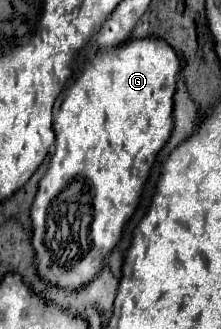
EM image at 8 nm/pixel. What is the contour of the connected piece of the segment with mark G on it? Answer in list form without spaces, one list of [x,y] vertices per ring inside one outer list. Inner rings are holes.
[[[148,37],[148,39],[130,39],[126,43],[122,43],[120,47],[112,47],[112,51],[98,51],[82,69],[82,75],[66,89],[64,93],[64,101],[60,105],[60,109],[54,113],[54,133],[56,133],[56,149],[54,155],[50,159],[50,167],[46,171],[46,175],[42,177],[40,185],[38,185],[38,193],[36,199],[32,203],[30,209],[30,217],[32,217],[32,245],[38,257],[38,273],[64,289],[80,289],[84,287],[88,281],[92,281],[96,277],[96,273],[100,271],[104,257],[116,247],[116,243],[120,241],[122,235],[122,227],[124,223],[132,217],[136,205],[138,205],[138,197],[142,193],[142,187],[148,179],[150,167],[154,165],[154,159],[158,155],[158,151],[164,147],[164,143],[170,137],[172,131],[172,97],[176,93],[176,79],[180,73],[180,59],[176,55],[176,51],[162,39],[156,37]]]

